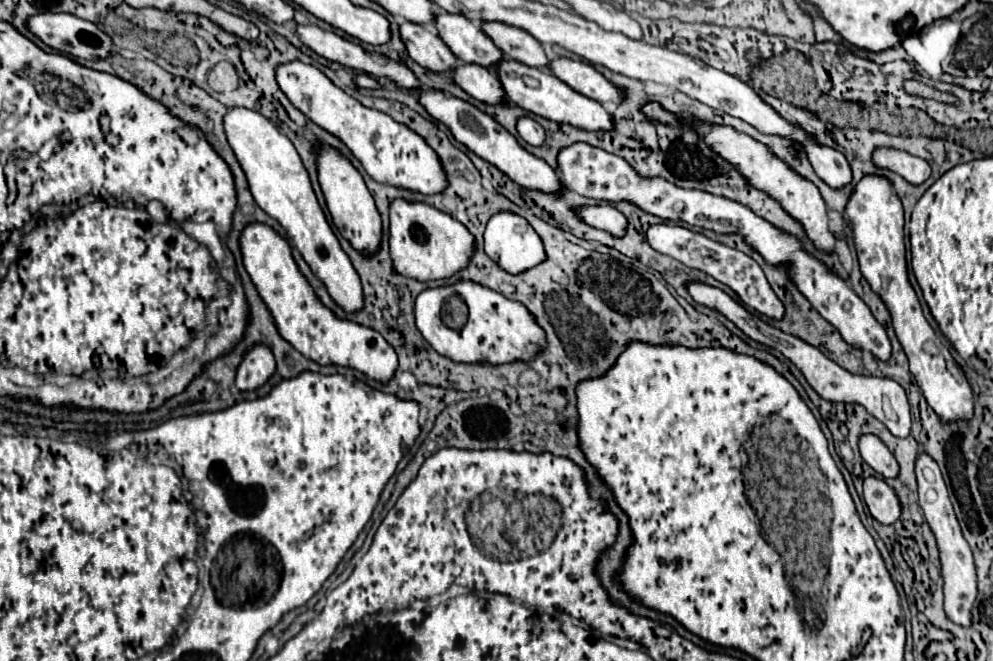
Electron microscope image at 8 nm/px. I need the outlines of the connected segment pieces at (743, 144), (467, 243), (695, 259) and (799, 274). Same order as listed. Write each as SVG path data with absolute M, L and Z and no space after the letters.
M699 124L699 134L703 134L707 144L711 144L711 148L715 148L725 160L731 160L731 164L737 164L739 172L743 172L743 176L747 176L751 186L755 186L755 188L771 194L775 200L779 200L779 204L783 204L783 208L787 208L787 212L791 212L791 216L795 216L795 220L799 220L803 224L807 236L815 242L817 248L833 252L835 240L827 228L827 208L825 208L825 202L823 202L819 190L815 188L815 184L811 184L809 180L803 180L801 176L795 176L795 172L791 172L791 168L787 168L779 158L775 158L765 144L761 144L729 126Z
M395 198L389 204L389 250L393 266L399 274L415 280L439 280L449 278L457 270L467 266L475 240L467 228L453 216L425 204Z
M655 224L655 226L651 226L647 230L647 242L653 250L675 258L689 268L699 268L699 270L711 274L715 280L729 286L743 300L743 304L751 306L759 314L765 314L765 316L775 318L775 320L785 318L783 302L775 296L775 292L771 290L761 266L751 256L747 256L739 250L733 250L729 246L723 246L715 240L709 240L707 236L697 234L697 232L693 232L685 226L677 226L677 224Z
M573 144L571 148L563 148L563 152L559 152L559 170L563 184L581 196L607 202L629 202L647 214L659 216L661 220L685 222L689 226L699 226L717 234L739 234L755 252L761 254L769 266L785 266L787 276L795 288L827 322L831 322L841 332L845 342L871 352L879 360L887 360L891 356L889 338L883 326L873 318L871 310L851 290L851 286L835 272L831 272L825 262L809 254L797 236L773 226L769 220L757 216L751 208L725 196L675 186L663 178L643 178L623 158L589 144Z

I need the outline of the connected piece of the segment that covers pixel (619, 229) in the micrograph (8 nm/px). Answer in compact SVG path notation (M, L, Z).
M585 206L577 212L589 226L601 228L613 236L623 236L627 228L625 216L615 206Z

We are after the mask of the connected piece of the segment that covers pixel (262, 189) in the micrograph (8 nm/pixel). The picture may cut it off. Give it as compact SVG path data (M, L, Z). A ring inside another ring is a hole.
M231 108L225 114L225 134L247 176L255 202L287 230L295 248L301 252L301 256L317 274L317 278L327 286L331 298L343 310L357 312L363 304L359 276L351 266L347 254L341 250L339 240L333 234L317 202L309 174L303 168L301 158L293 148L291 140L281 134L273 122L263 118L259 112L247 108Z

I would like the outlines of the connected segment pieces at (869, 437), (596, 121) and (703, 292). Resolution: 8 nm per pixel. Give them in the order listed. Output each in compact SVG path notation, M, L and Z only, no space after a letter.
M863 434L859 438L859 452L861 458L881 476L885 478L895 478L899 474L899 464L891 450L881 442L879 436L875 434Z
M503 60L503 68L497 72L507 96L511 102L517 106L525 108L531 114L543 116L547 120L559 122L559 124L569 124L579 130L589 130L589 132L611 132L615 128L613 114L605 110L605 106L597 100L591 100L579 92L575 92L571 86L561 82L555 74L549 70L539 70L539 68L527 68L525 64L519 64L515 60Z
M693 282L689 284L689 294L693 296L695 302L715 308L719 312L723 312L731 322L735 322L751 340L767 344L771 348L777 348L785 358L789 358L807 378L809 386L823 398L829 402L857 402L861 406L867 408L869 414L873 414L879 422L883 422L887 426L887 430L897 436L897 438L907 438L911 434L911 416L909 416L909 402L907 402L907 394L905 390L889 378L875 378L875 376L857 376L847 372L845 368L837 366L833 360L829 360L827 356L823 356L815 346L803 342L801 338L795 338L791 334L781 332L779 328L769 326L767 322L763 322L761 318L749 314L741 304L737 304L731 296L727 296L725 292L721 292L719 288L707 286L707 284L699 284Z

